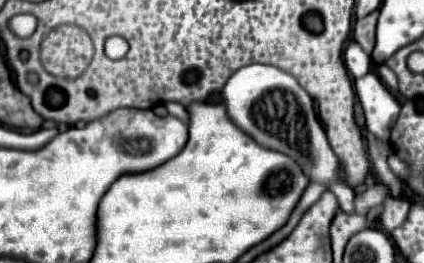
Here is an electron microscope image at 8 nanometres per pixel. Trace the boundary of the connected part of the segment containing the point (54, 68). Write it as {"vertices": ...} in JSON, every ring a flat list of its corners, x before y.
{"vertices":[[61,25,41,43,43,67,55,77,79,77,87,69,91,57,91,37,77,25]]}

